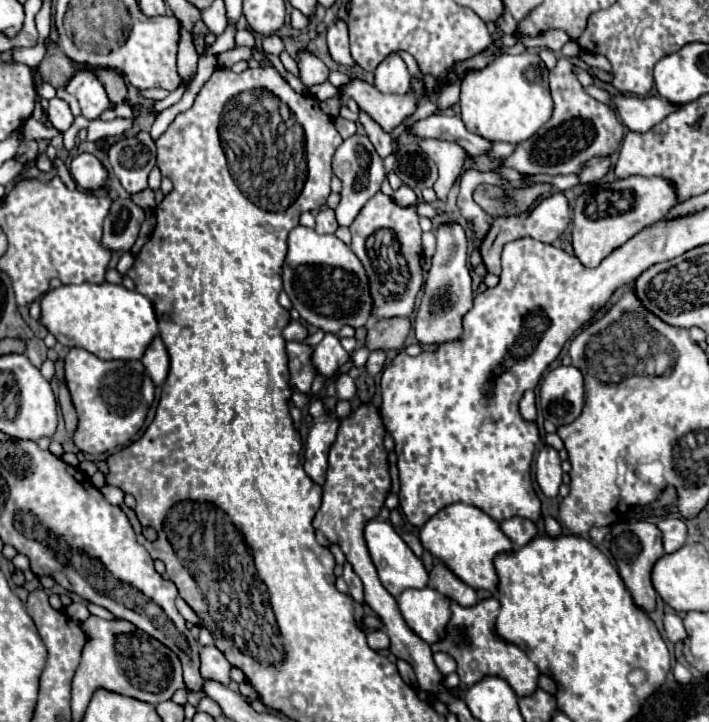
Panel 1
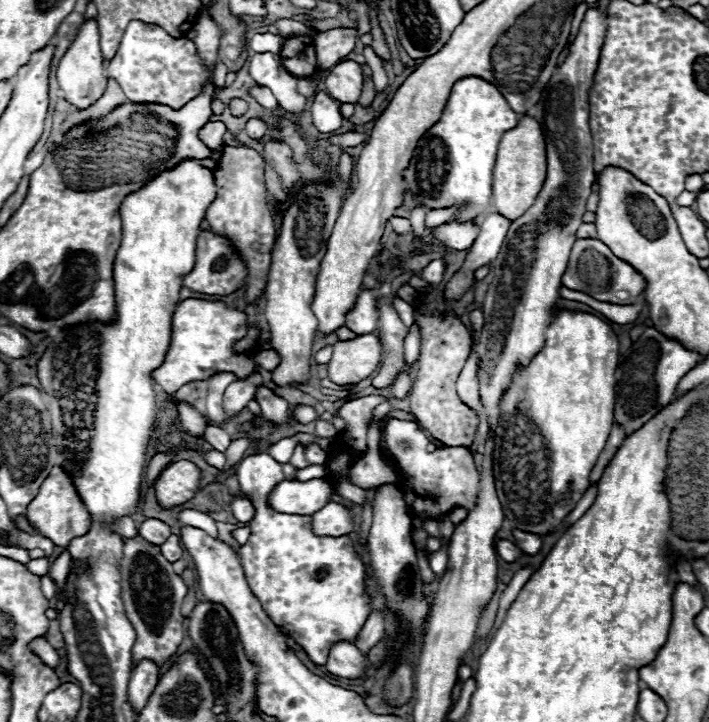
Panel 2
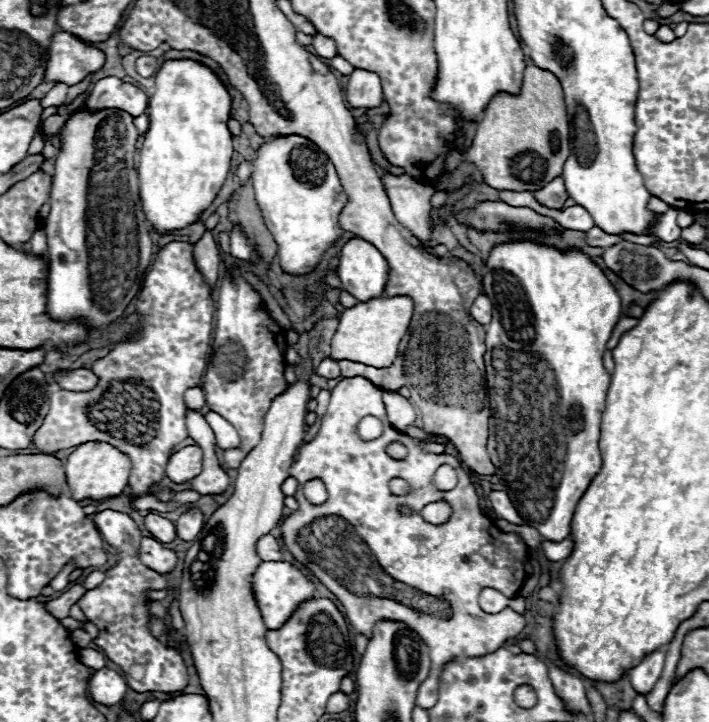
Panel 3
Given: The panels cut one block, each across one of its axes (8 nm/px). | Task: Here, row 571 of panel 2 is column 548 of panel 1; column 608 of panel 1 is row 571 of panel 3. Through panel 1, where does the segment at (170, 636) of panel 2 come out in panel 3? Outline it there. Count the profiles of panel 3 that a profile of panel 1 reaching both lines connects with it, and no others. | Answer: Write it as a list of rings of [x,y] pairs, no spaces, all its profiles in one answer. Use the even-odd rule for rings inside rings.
[[[104,510],[94,516],[94,524],[100,532],[100,536],[118,550],[116,560],[118,564],[110,570],[106,570],[104,582],[88,590],[78,606],[86,614],[86,618],[100,628],[100,636],[94,640],[102,652],[116,662],[124,670],[124,678],[128,686],[136,692],[182,692],[188,684],[188,670],[186,664],[176,648],[166,648],[162,646],[148,628],[150,614],[148,614],[148,604],[150,600],[144,598],[144,590],[164,590],[166,578],[154,572],[152,568],[144,566],[138,558],[138,544],[142,538],[140,528],[136,522],[122,512],[114,510]]]

